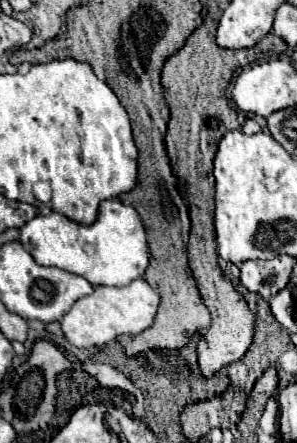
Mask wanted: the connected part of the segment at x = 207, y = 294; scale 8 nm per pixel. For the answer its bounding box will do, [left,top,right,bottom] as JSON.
[187,209,254,377]

